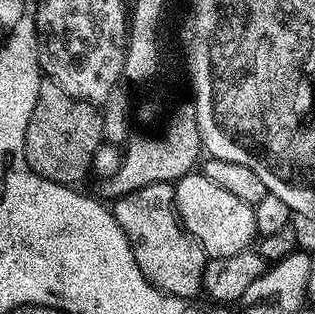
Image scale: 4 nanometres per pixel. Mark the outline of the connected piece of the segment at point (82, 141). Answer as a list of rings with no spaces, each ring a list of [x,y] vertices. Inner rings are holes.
[[[48,80],[42,81],[39,96],[35,100],[35,108],[31,112],[31,120],[27,124],[27,132],[25,133],[25,159],[29,167],[39,176],[64,186],[81,184],[77,182],[83,181],[87,176],[90,177],[93,169],[93,157],[103,144],[101,133],[106,133],[107,130],[103,114],[97,110],[100,109],[96,105],[67,97],[55,83]]]

